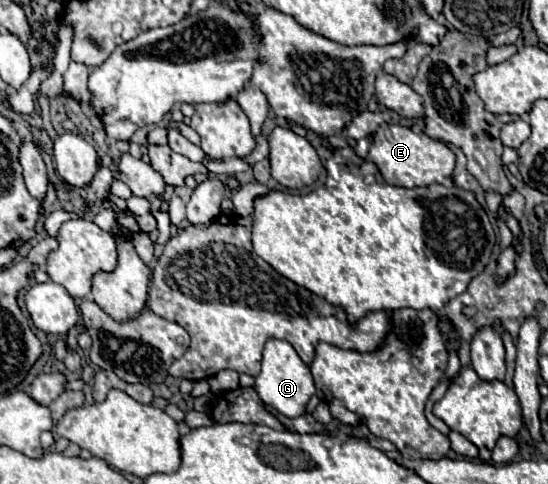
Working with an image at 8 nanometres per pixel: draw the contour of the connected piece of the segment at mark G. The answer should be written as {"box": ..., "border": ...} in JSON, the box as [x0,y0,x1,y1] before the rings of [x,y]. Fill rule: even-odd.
{"box":[254,338,314,418],"border":[[[270,338],[264,346],[264,358],[262,358],[262,370],[256,376],[254,390],[260,394],[262,402],[278,410],[286,418],[302,416],[306,410],[306,404],[310,396],[314,394],[314,380],[310,374],[308,364],[302,362],[302,358],[296,354],[290,342]]]}

